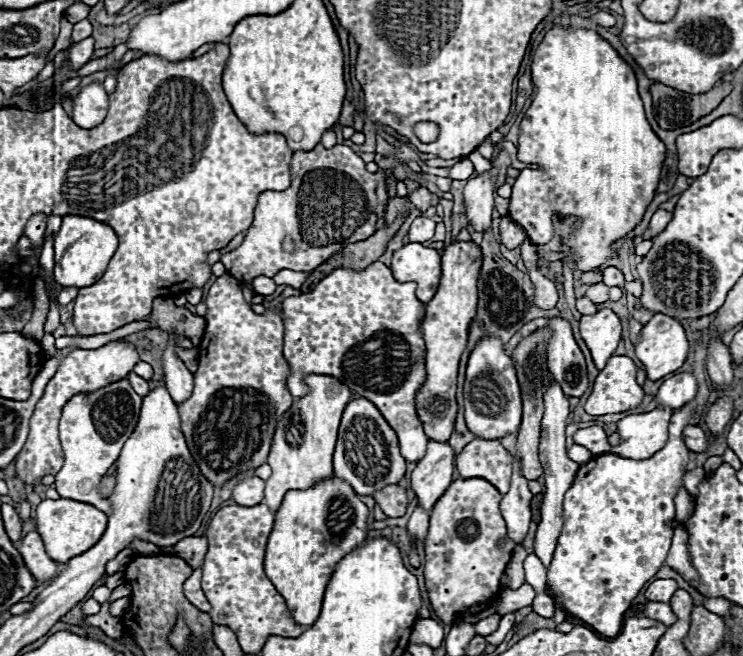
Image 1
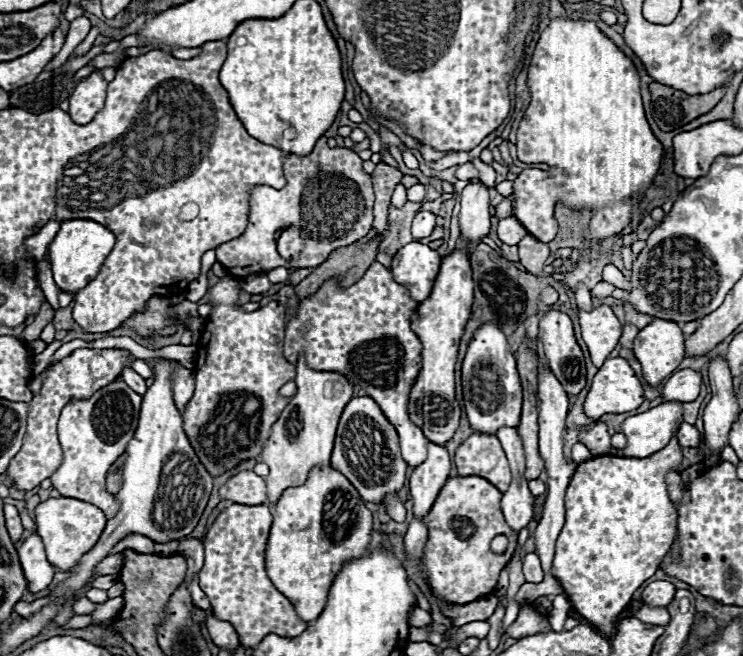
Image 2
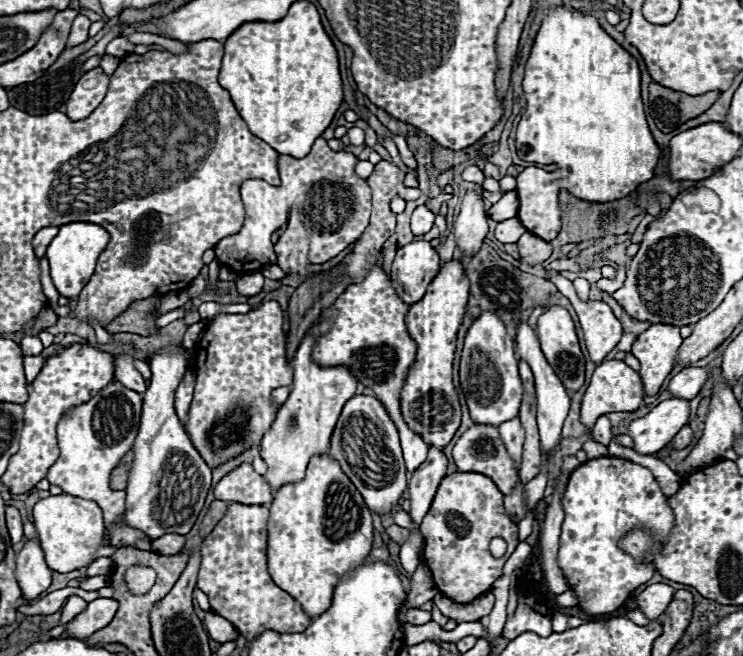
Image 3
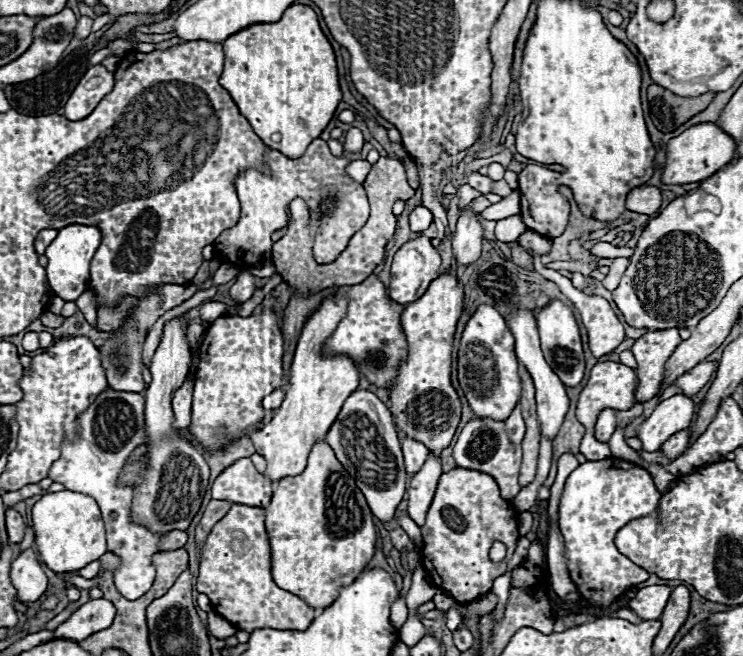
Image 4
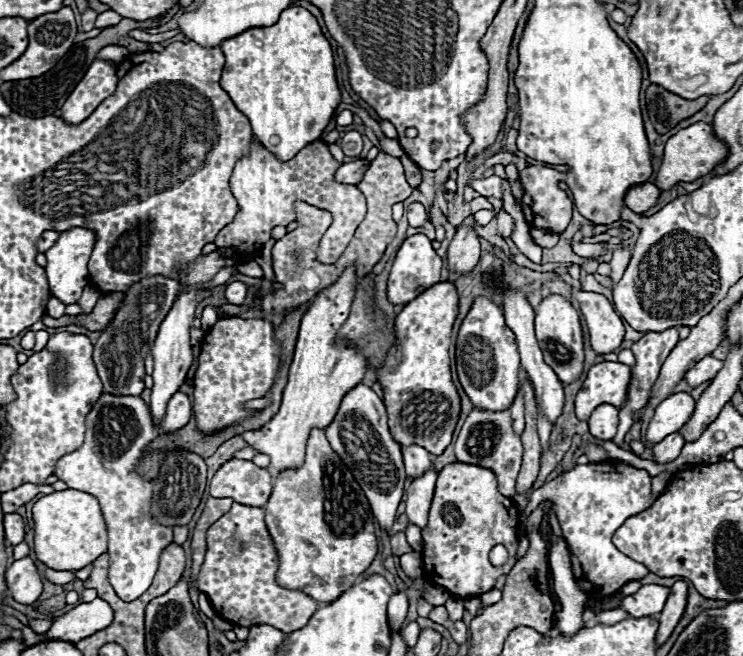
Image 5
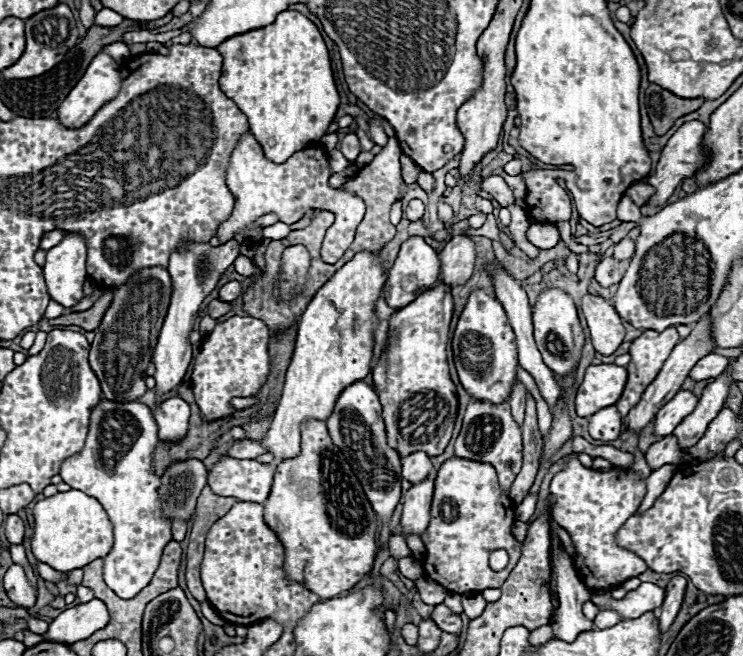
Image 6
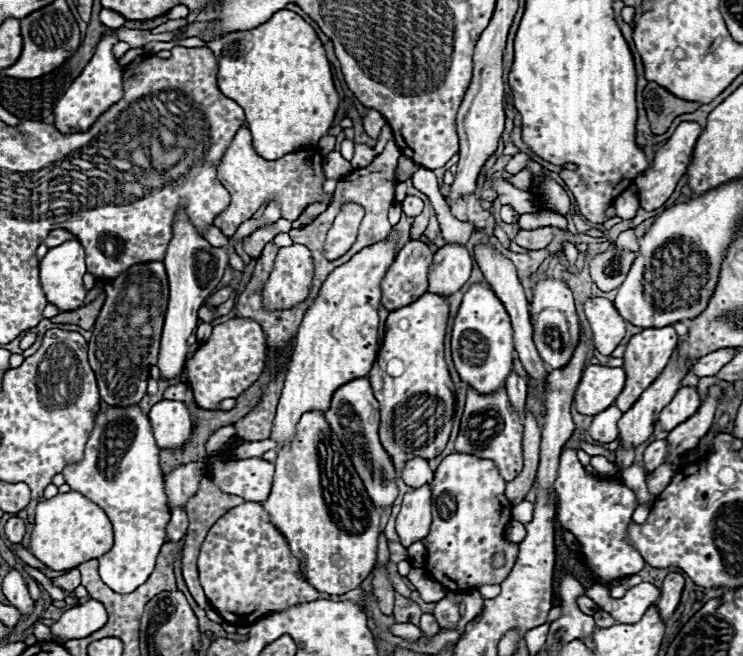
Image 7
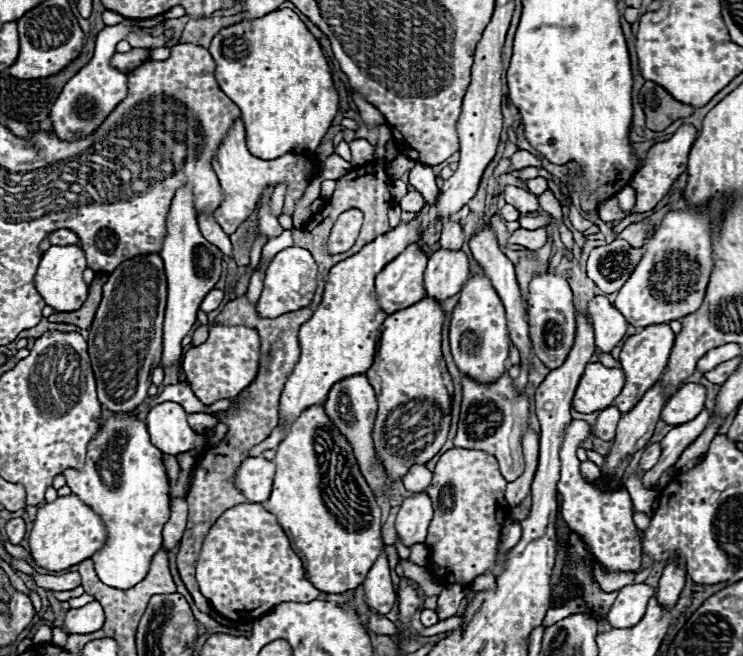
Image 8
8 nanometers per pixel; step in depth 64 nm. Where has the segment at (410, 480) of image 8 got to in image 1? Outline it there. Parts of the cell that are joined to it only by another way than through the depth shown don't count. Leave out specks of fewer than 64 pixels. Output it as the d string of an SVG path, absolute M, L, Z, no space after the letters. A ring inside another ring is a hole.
M374 262L362 272L334 270L312 292L286 298L286 332L284 332L284 358L288 360L292 374L288 378L288 392L300 398L308 392L302 384L304 374L328 374L340 378L358 396L366 396L378 406L382 416L394 428L400 438L400 452L408 462L418 462L426 454L428 436L422 432L422 424L414 410L414 394L426 378L424 368L424 338L420 322L424 316L424 304L414 296L414 282L396 282L392 272L382 262Z

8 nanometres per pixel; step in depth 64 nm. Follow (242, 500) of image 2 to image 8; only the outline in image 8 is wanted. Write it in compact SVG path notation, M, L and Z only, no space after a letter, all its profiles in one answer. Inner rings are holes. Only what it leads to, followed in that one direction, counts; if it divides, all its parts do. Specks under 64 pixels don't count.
M262 456L246 458L234 476L234 484L250 502L266 502L270 498L274 478L274 462Z

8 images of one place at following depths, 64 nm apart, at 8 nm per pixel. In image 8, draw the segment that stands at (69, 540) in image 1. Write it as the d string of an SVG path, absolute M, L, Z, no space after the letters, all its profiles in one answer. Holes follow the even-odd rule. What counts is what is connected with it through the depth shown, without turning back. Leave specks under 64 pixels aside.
M58 496L54 502L38 508L28 542L30 554L38 566L60 572L88 560L94 552L98 552L106 542L106 528L102 520L86 504L82 504L82 500L78 500L78 496Z

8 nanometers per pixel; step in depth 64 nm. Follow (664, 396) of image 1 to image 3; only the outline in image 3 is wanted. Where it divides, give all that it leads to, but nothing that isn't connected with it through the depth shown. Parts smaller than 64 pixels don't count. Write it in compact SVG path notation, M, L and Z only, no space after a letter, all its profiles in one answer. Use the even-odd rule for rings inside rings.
M708 366L684 368L682 372L678 372L678 374L670 380L668 390L670 390L674 396L678 396L678 398L692 400L692 398L696 398L696 394L700 392L700 388L704 386L708 374L710 374Z

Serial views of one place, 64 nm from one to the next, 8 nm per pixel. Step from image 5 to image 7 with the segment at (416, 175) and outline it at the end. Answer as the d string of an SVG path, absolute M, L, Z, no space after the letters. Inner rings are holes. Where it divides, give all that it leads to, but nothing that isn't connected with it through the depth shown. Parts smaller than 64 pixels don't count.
M400 156L400 158L398 158L398 164L396 164L396 178L398 178L400 182L410 180L416 170L418 170L418 164L416 164L416 162L412 162L412 160L406 158L406 156Z

